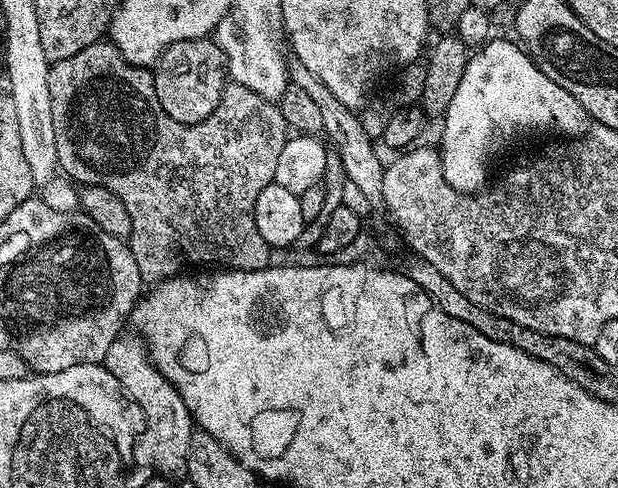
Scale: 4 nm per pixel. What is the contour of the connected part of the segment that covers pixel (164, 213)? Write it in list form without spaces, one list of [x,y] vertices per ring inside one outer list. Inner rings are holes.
[[[99,41],[88,45],[88,49],[80,49],[80,53],[76,53],[72,57],[53,60],[48,73],[48,97],[52,101],[56,157],[61,174],[69,176],[78,185],[107,187],[109,191],[116,193],[116,197],[120,197],[120,201],[124,201],[124,205],[128,209],[128,217],[132,217],[132,229],[128,236],[130,252],[132,257],[136,257],[136,265],[140,269],[143,280],[161,281],[171,278],[175,274],[174,259],[183,259],[186,263],[210,263],[206,265],[217,265],[219,268],[235,271],[263,271],[265,267],[271,266],[272,249],[264,241],[264,237],[260,237],[260,229],[256,229],[254,199],[260,197],[260,189],[264,189],[269,183],[274,182],[276,157],[280,153],[282,144],[288,138],[286,122],[280,118],[275,100],[262,99],[247,87],[240,87],[237,83],[230,81],[225,84],[222,99],[214,104],[206,120],[202,123],[177,123],[175,119],[164,113],[164,109],[156,97],[154,71],[134,66],[118,52],[118,48],[110,41]]]

